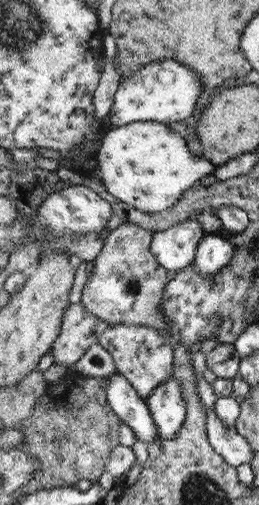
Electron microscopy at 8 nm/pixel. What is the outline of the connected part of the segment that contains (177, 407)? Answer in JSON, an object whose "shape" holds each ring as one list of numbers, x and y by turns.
{"shape":[[177,378,167,380,145,401,157,425,158,438,165,441,175,440,187,420,188,403,184,399,180,381]]}

